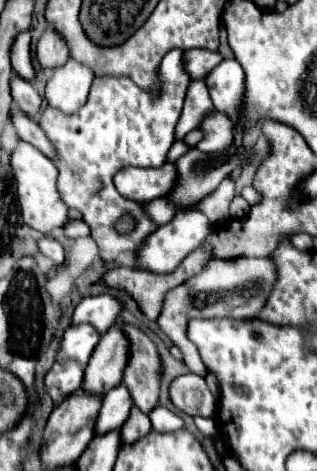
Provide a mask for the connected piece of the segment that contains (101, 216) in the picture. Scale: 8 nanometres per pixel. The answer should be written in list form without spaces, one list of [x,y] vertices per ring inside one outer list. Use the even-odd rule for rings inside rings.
[[[170,51],[162,59],[162,65],[160,65],[160,71],[158,71],[158,87],[156,87],[156,91],[152,91],[152,97],[146,97],[146,91],[136,87],[136,83],[130,81],[130,79],[96,77],[92,81],[88,101],[86,101],[84,107],[80,107],[78,113],[74,113],[74,115],[56,113],[54,115],[54,109],[48,107],[40,115],[40,127],[46,133],[48,141],[52,143],[54,151],[56,151],[56,157],[52,161],[54,161],[56,169],[60,171],[58,193],[68,207],[74,207],[82,213],[82,219],[90,225],[92,237],[98,243],[100,255],[102,255],[104,261],[116,259],[116,255],[122,253],[122,251],[134,251],[138,247],[138,243],[142,243],[142,239],[150,231],[156,229],[156,225],[142,211],[140,203],[128,201],[116,191],[112,177],[124,167],[160,167],[166,161],[166,153],[174,143],[174,127],[176,127],[180,111],[182,111],[182,103],[184,103],[188,83],[190,83],[190,77],[182,69],[182,51]],[[124,215],[132,215],[134,221],[136,221],[136,225],[130,233],[118,233],[116,231],[116,223]]]

